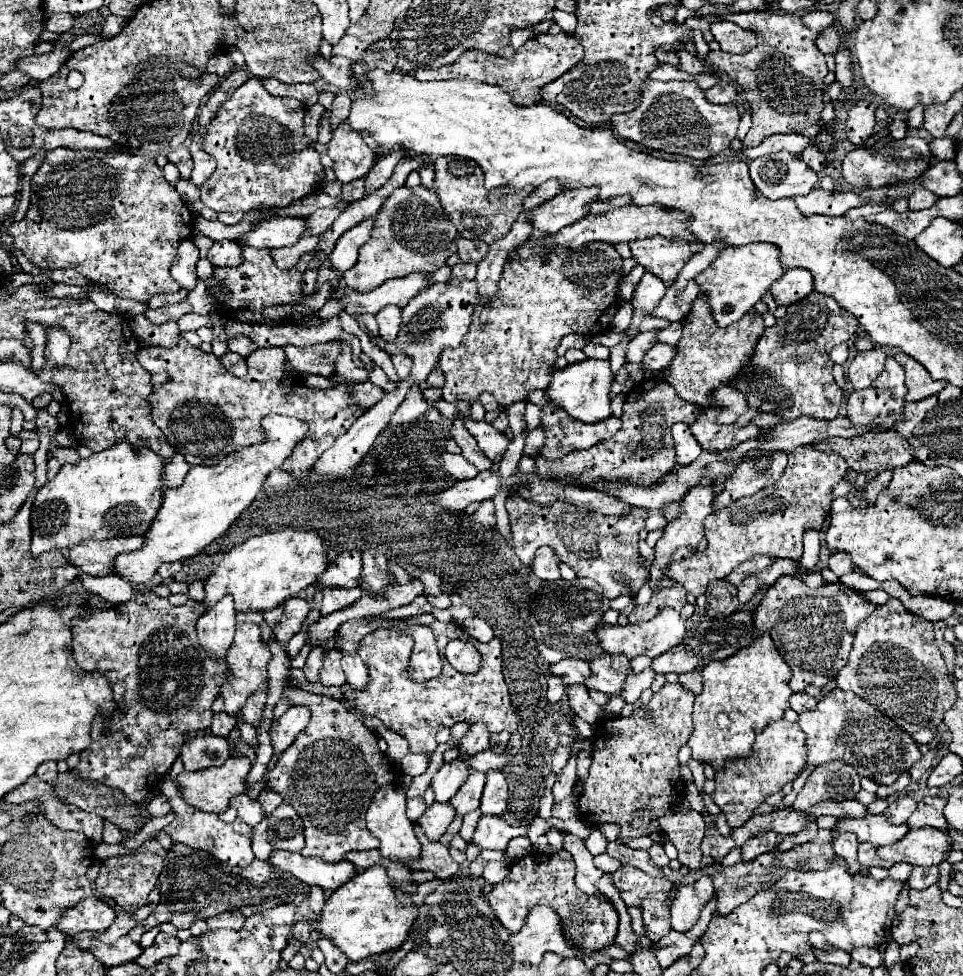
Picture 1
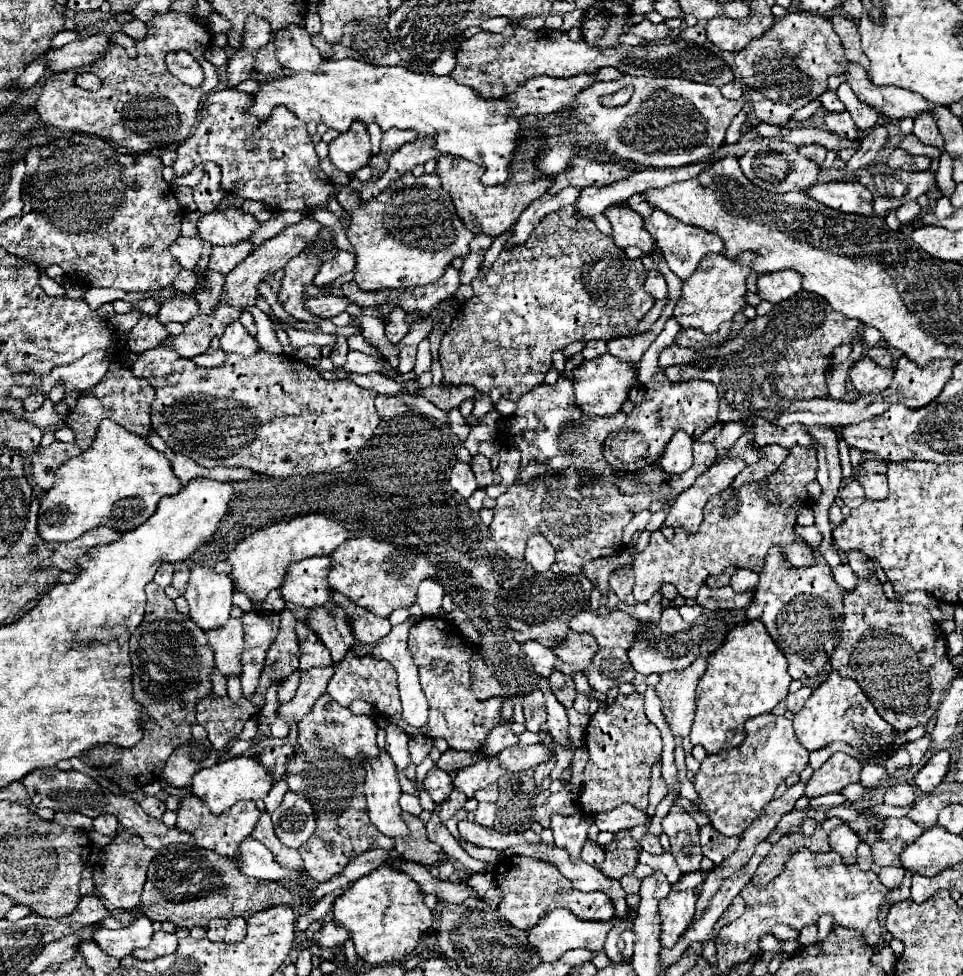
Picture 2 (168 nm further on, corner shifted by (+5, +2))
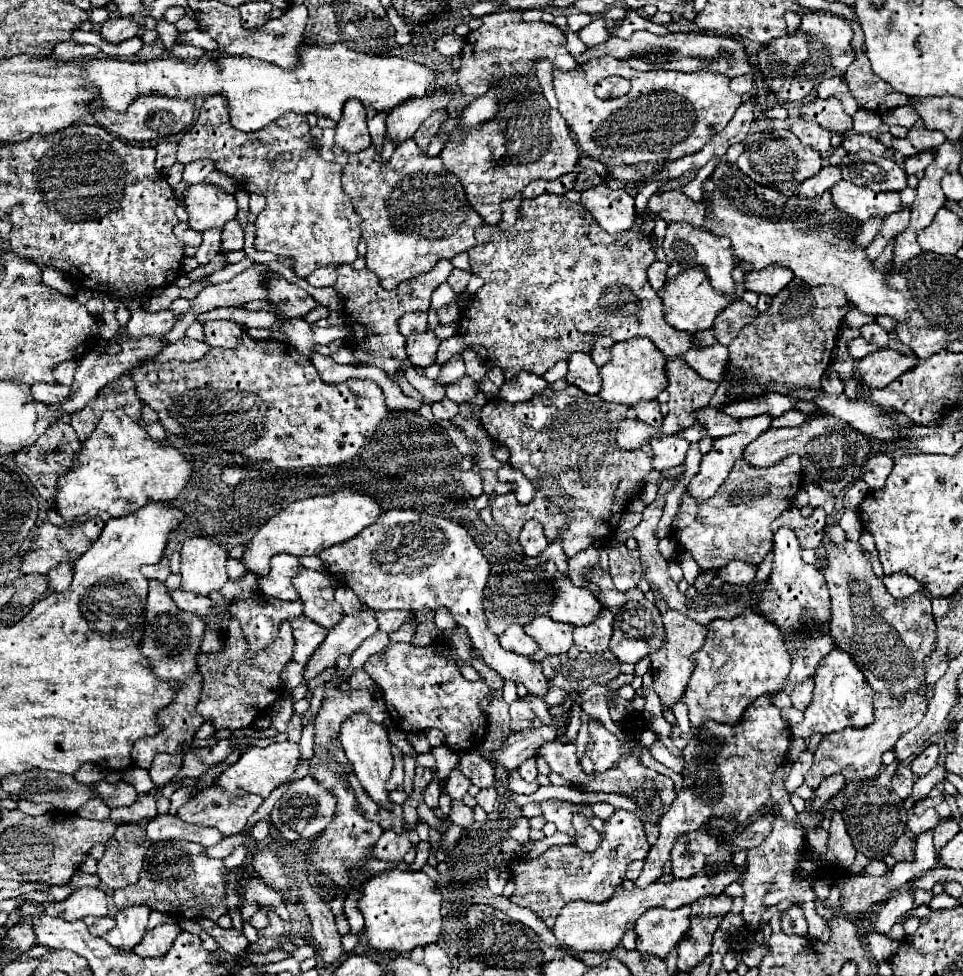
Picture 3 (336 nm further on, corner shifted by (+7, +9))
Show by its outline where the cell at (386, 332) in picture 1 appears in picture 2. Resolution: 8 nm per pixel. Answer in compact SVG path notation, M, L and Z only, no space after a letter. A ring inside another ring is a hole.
M398 307L388 315L386 337L388 337L394 345L398 345L398 343L406 337L406 333L410 331L410 325L404 321L404 317L406 317L404 309L398 309Z

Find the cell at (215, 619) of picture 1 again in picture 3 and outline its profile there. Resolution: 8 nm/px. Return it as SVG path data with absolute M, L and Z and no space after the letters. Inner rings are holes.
M190 536L182 544L182 584L180 590L208 596L228 582L226 552L210 538Z

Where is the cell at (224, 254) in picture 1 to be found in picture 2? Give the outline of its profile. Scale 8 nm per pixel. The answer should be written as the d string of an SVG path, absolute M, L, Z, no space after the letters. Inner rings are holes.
M240 241L240 245L228 245L228 247L212 247L208 267L222 275L228 275L238 263L242 263L252 253L252 249L254 245L250 241Z

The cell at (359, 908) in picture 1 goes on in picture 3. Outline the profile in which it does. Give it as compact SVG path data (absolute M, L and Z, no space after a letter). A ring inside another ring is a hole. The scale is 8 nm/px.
M398 868L378 872L360 884L358 910L366 920L362 934L372 950L378 952L390 950L406 954L416 946L436 942L442 930L440 904L442 904L440 888L424 872Z

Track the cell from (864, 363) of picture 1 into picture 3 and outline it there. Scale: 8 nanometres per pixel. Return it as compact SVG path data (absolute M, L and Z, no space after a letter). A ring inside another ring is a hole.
M884 348L858 360L858 372L868 388L886 388L892 380L910 370L914 362L916 356L904 356L896 350Z

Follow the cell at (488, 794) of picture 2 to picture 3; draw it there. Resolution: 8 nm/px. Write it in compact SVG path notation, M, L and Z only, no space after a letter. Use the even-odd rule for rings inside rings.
M476 750L474 752L466 752L466 754L460 754L458 768L480 790L494 786L494 768Z

